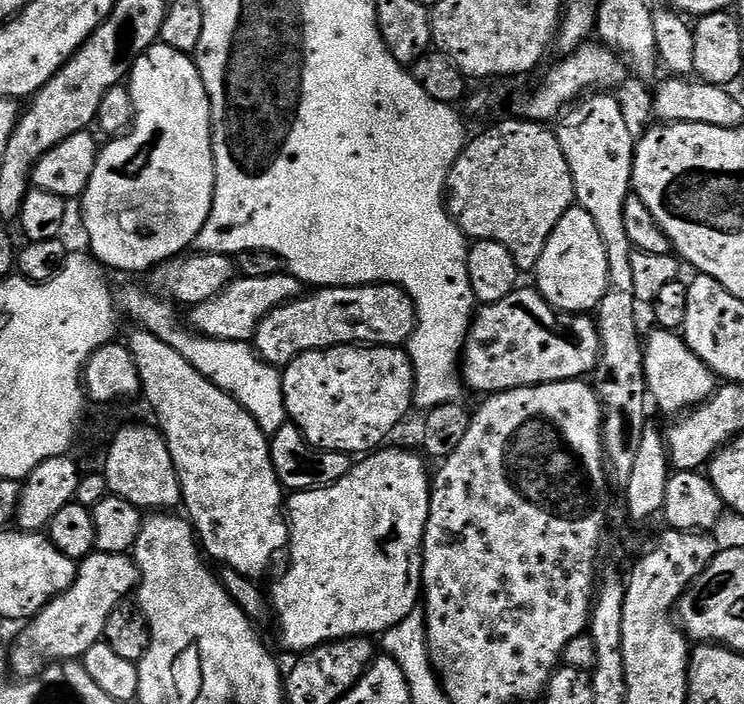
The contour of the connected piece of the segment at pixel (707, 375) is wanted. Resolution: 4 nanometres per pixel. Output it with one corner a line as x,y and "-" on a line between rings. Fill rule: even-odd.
653,327
644,345
644,377
651,403
671,418
679,417
710,399
718,387
718,378
686,346
683,335

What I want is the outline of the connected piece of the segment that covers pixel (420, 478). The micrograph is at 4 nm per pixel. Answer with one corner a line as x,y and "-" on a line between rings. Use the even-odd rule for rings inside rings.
381,447
379,450
365,455
361,462
353,463
352,468
336,484
325,488
315,488
309,492
294,492
286,500
286,523
290,533
290,543
286,549
286,557
292,565
288,568
285,576
280,576
270,588
270,608
274,613
274,620
280,623
280,644
289,648
295,654
309,652
311,648
317,648
328,644
332,640
347,640
350,636
375,637
390,630
390,626
398,626
406,614
417,611
422,600
422,562
424,561
424,531
428,521
430,510
430,498
432,489
430,487
430,472
424,469
425,461
419,455
407,452
404,448

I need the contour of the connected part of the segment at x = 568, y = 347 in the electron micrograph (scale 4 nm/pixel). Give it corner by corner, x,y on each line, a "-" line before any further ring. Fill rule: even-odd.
517,287
502,302
485,304
473,319
462,353
462,380
476,392
495,394
515,388
533,388
539,384
553,384
563,380
588,378
600,361
600,329
588,314
564,315
550,307
535,287

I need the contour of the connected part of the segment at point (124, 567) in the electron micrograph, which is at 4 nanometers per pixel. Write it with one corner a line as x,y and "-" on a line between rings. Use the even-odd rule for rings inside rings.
93,552
84,560
79,561
76,570
76,580
60,596
55,596
37,616
27,621
24,633
16,640
16,645
10,648
10,671
13,677
21,680
30,680
39,677
47,660
60,660
59,662
76,662
90,650
90,646
101,643
106,630
106,618
110,618
110,610
114,606
125,603
128,596
137,591
140,582
140,573
136,571
136,561
128,554
106,554

